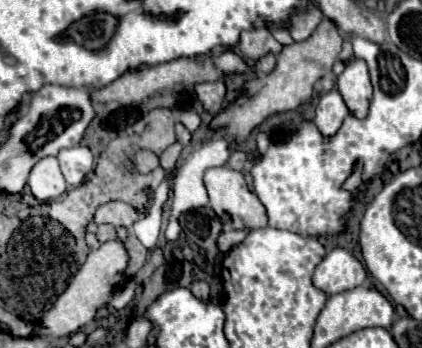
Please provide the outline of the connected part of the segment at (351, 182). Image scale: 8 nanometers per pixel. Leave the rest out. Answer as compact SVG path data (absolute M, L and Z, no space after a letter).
M356 161L354 163L354 169L352 169L352 173L350 173L350 177L344 181L344 189L348 189L348 191L358 191L358 187L362 185L362 175L360 175L360 161Z

